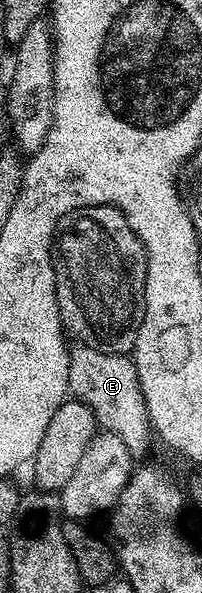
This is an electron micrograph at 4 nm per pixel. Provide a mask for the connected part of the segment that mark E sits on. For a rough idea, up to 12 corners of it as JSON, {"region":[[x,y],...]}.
{"region":[[74,347],[69,392],[140,454],[149,411],[128,355]]}

